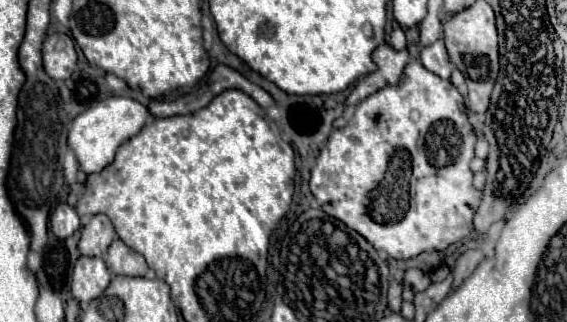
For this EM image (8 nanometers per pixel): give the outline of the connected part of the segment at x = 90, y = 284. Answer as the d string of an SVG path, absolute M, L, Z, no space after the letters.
M81 256L73 268L73 280L71 280L71 292L75 300L81 304L87 304L101 296L101 292L109 286L111 272L103 258L95 256Z

